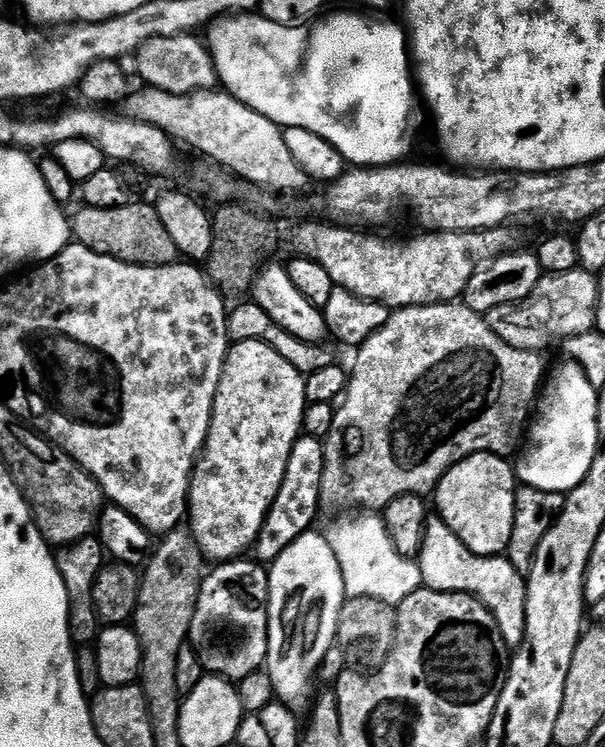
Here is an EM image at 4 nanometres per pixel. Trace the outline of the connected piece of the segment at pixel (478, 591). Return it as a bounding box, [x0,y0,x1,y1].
[418,518,526,646]

